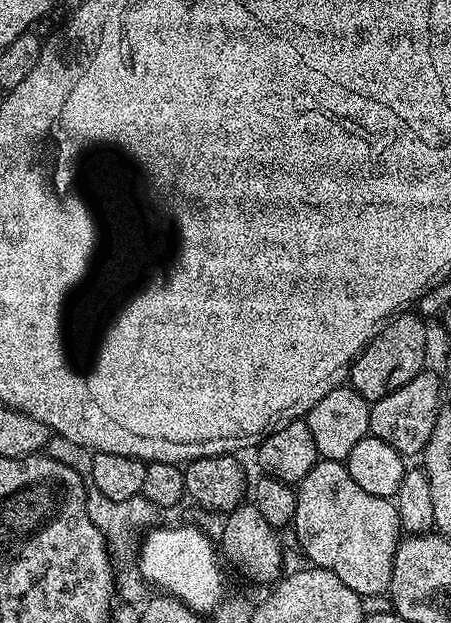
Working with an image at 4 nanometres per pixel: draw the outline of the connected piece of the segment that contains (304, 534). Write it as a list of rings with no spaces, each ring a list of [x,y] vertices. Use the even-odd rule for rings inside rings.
[[[317,459],[316,464],[295,485],[296,509],[291,527],[296,528],[296,540],[300,548],[309,556],[311,563],[317,568],[325,568],[342,578],[342,582],[361,598],[380,596],[392,586],[394,570],[394,554],[402,539],[402,529],[395,503],[387,496],[370,494],[350,478],[347,467],[338,460]]]

